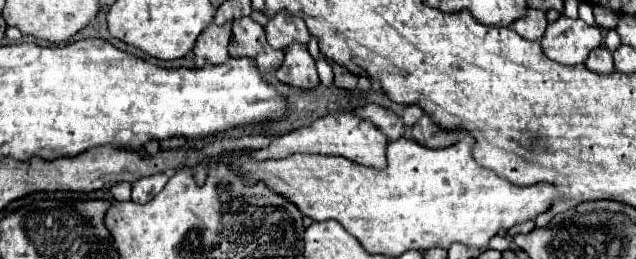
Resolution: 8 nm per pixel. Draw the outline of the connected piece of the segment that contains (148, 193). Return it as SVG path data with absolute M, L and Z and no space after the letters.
M156 173L156 175L148 175L138 179L136 183L132 183L132 201L134 203L146 203L150 201L168 181L166 173Z

